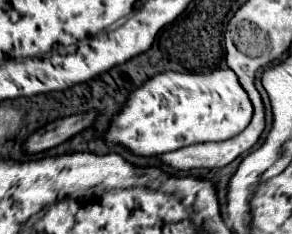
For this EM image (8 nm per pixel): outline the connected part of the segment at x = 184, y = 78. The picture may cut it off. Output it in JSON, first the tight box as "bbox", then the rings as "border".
{"bbox":[104,69,254,155],"border":[[[216,69],[208,75],[192,75],[192,73],[160,73],[148,79],[142,87],[130,93],[128,103],[114,117],[112,127],[104,135],[110,143],[120,143],[134,151],[136,155],[162,155],[168,151],[176,151],[186,145],[206,143],[206,141],[224,141],[246,129],[254,115],[254,107],[242,91],[238,77],[230,69]]]}

